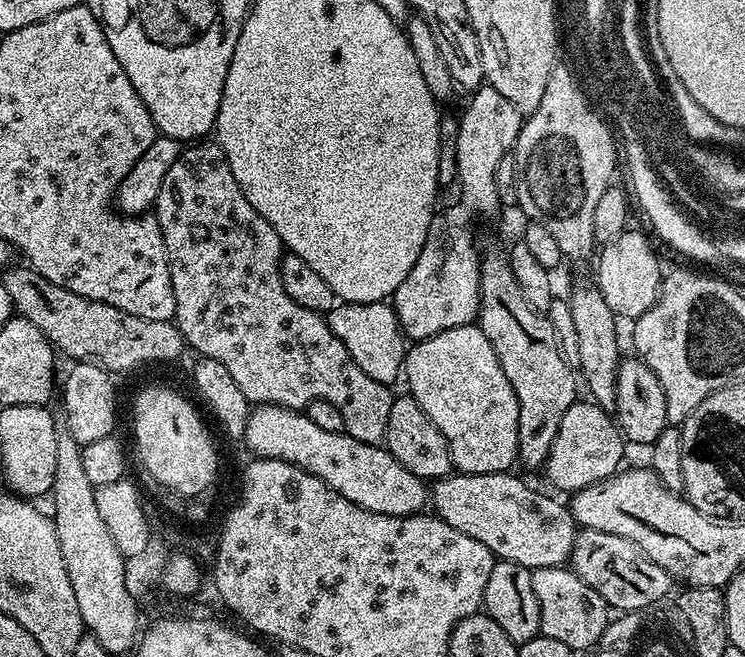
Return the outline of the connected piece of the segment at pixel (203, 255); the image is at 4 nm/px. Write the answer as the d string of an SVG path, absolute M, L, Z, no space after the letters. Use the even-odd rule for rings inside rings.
M196 142L185 147L188 149L173 164L171 161L167 165L166 178L162 182L162 190L158 190L158 198L154 205L154 215L162 230L162 238L166 242L168 251L170 282L176 303L174 323L180 329L180 333L184 335L185 345L191 351L193 348L194 351L200 352L196 354L203 358L214 358L214 362L222 362L222 366L226 366L226 371L234 377L234 382L238 382L242 394L246 394L249 405L277 404L283 408L304 410L307 409L310 402L315 400L334 402L334 406L338 406L338 410L342 413L344 431L348 435L358 438L358 442L383 445L386 434L386 418L390 418L390 406L394 399L393 389L382 382L374 382L374 378L370 378L370 374L366 374L366 370L362 370L362 366L358 366L358 362L354 362L354 358L350 358L350 350L346 350L346 346L342 346L342 342L338 342L338 334L334 334L334 330L330 330L327 319L321 313L306 310L306 306L298 306L298 302L294 302L294 298L290 298L290 294L286 294L280 277L282 245L274 226L270 226L270 222L266 222L266 218L262 218L262 214L258 214L258 210L254 210L254 206L250 206L250 202L246 202L246 194L242 194L238 182L234 182L234 170L230 170L230 162L226 162L226 154L220 149L219 144L204 143L208 142Z

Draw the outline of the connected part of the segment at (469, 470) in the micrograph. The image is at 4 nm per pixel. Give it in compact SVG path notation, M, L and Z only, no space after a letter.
M470 323L466 326L442 330L442 334L434 334L425 340L415 341L415 343L407 349L404 357L402 376L405 381L408 379L407 391L416 399L418 406L422 406L422 410L426 410L430 422L434 422L434 426L438 426L438 430L442 430L442 434L448 443L448 449L452 455L452 462L457 473L473 476L474 474L507 472L513 467L511 465L512 463L517 463L520 455L520 447L518 446L518 398L514 394L510 382L506 382L506 374L502 372L502 366L498 362L498 354L494 354L494 346L490 346L490 338L486 338L486 334L479 326L475 323Z

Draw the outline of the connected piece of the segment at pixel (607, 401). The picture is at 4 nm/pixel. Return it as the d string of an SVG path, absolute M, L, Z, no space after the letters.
M595 283L574 285L572 293L567 293L566 299L570 306L570 318L574 318L574 334L578 334L578 354L574 360L582 377L583 387L584 384L588 387L588 392L592 395L589 397L596 405L609 414L615 413L616 379L622 359L620 336L616 333L618 317L610 310L610 306L606 306L606 298Z

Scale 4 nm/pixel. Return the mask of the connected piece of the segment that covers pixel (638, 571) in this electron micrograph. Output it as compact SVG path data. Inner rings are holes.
M580 528L574 538L570 567L573 572L586 582L607 602L609 609L621 613L640 612L651 604L656 604L674 585L673 577L669 576L662 566L658 566L640 547L631 544L618 534L606 534L602 530Z

